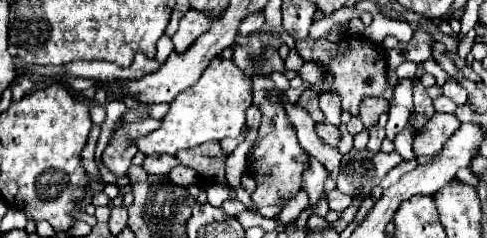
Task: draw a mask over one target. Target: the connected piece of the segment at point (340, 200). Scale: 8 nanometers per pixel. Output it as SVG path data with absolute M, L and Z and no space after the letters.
M335 188L335 190L329 190L329 192L327 192L327 202L329 202L329 208L331 208L331 210L343 212L343 210L353 202L353 196L343 194L343 192L339 192L339 190Z

